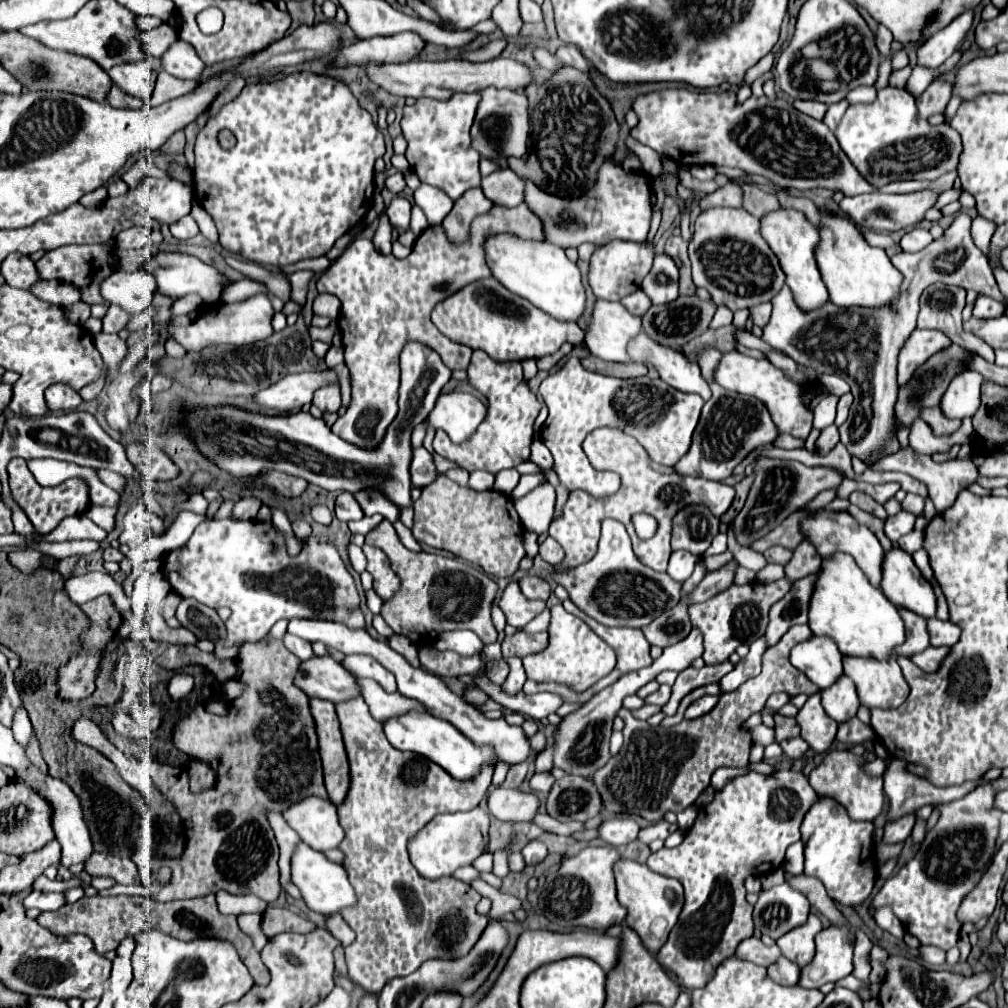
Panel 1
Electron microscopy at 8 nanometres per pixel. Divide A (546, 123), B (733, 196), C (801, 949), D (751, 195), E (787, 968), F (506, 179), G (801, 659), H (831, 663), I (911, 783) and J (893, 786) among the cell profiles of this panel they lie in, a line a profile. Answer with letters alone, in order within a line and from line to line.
A
B
C
D
E
F
G H
I J

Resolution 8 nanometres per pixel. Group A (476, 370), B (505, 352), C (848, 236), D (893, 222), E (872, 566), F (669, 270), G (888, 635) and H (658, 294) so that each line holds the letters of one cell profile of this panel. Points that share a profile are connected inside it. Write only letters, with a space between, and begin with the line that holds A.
A
B
C
D
E
F H
G

